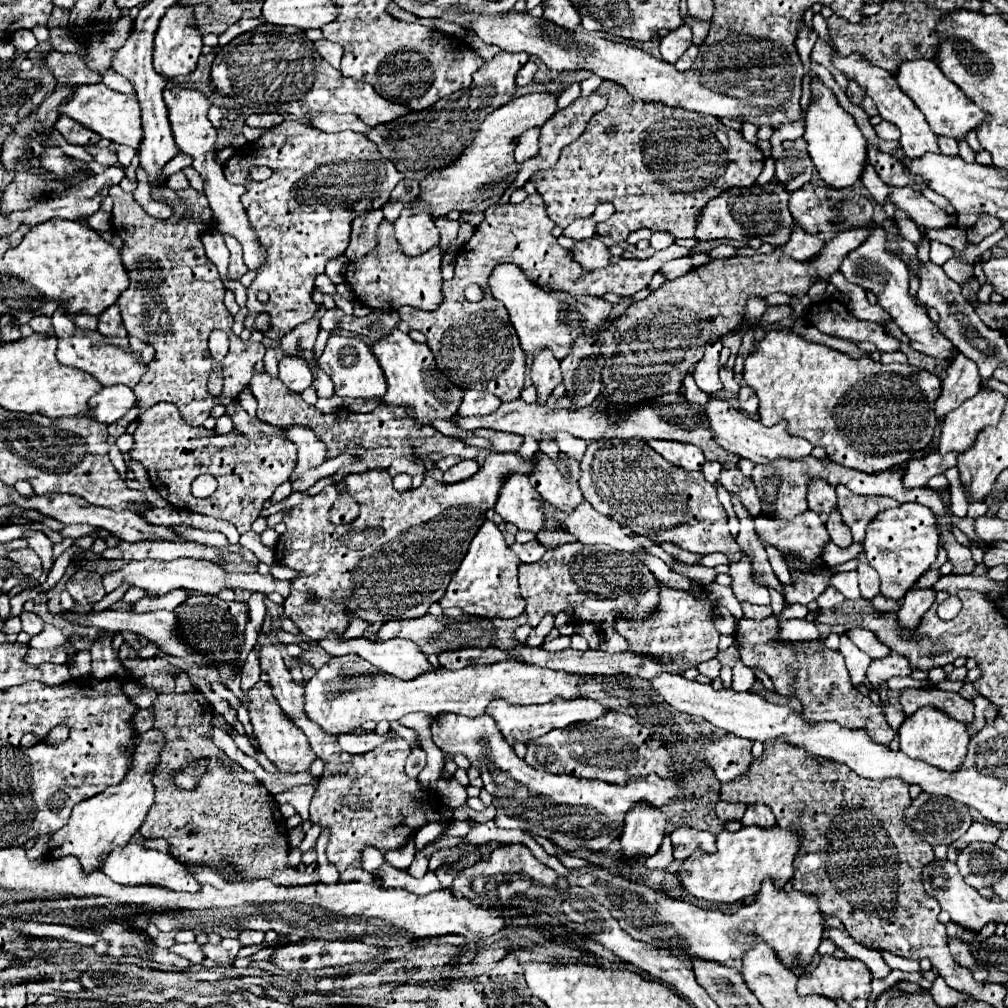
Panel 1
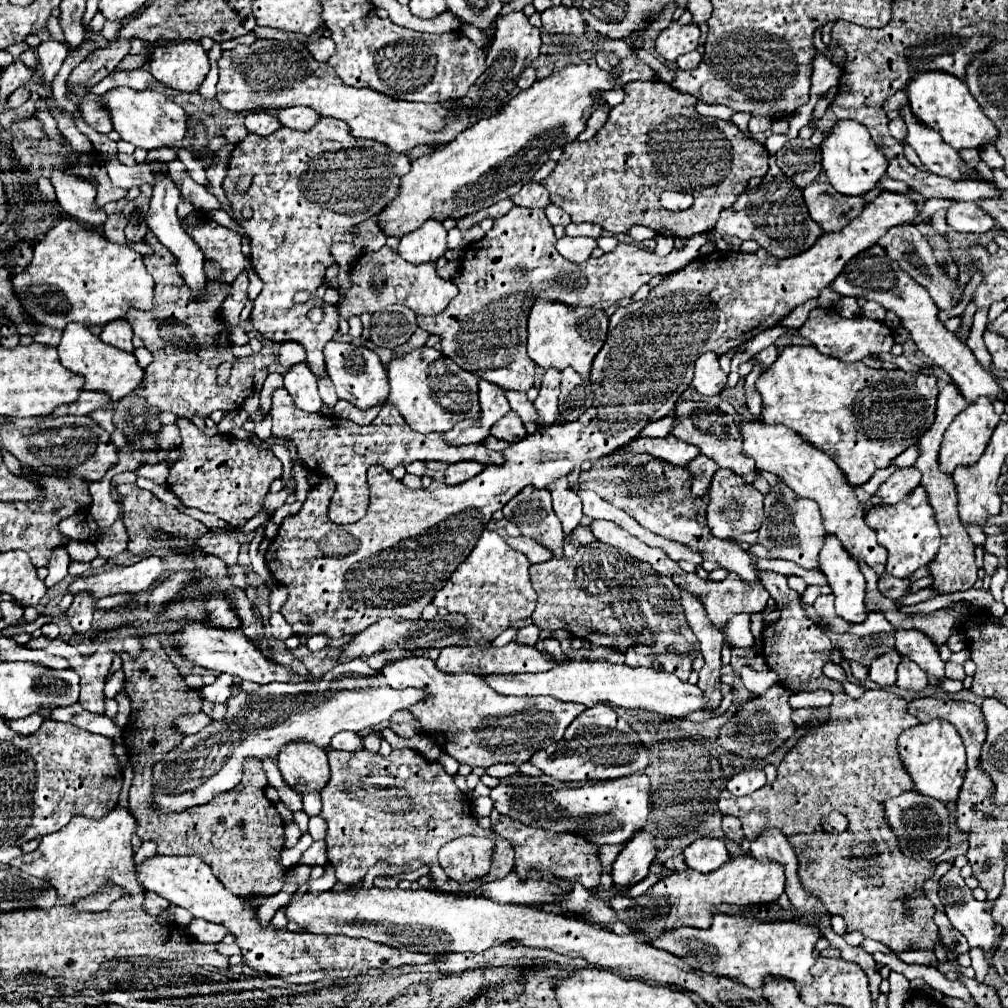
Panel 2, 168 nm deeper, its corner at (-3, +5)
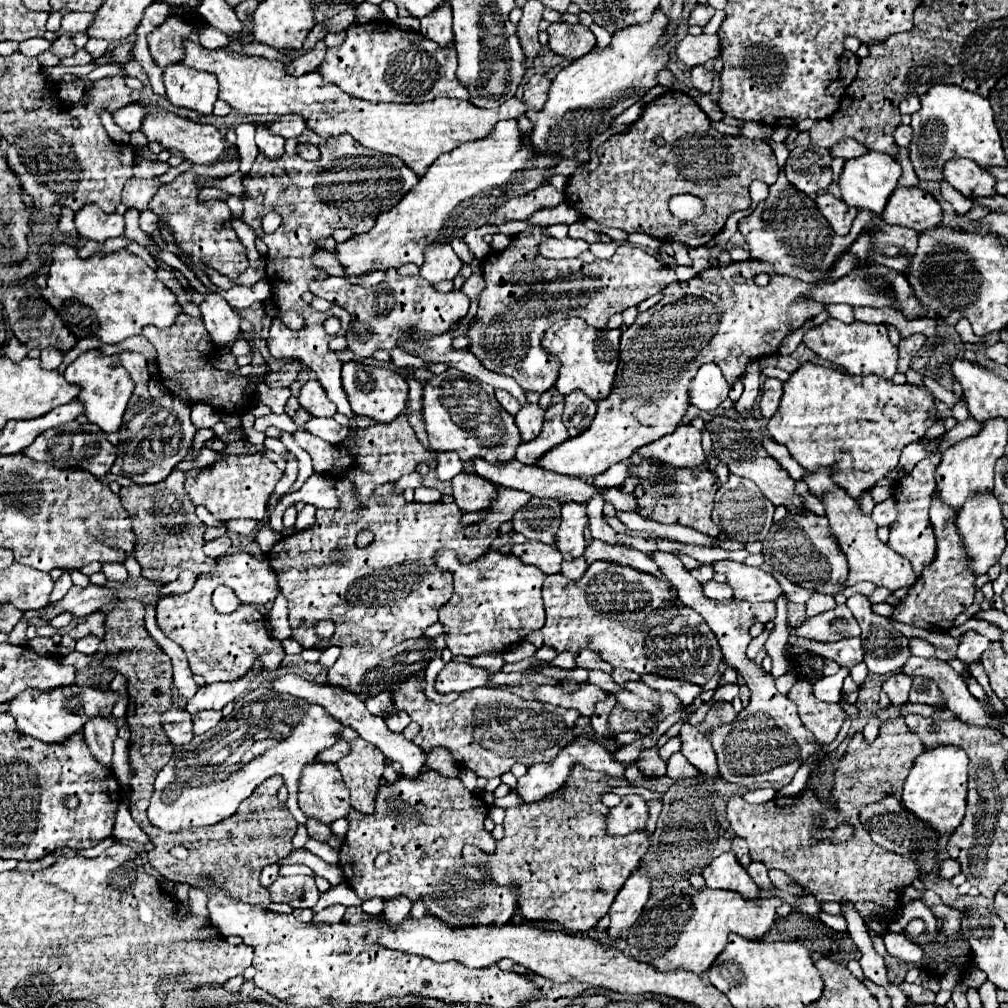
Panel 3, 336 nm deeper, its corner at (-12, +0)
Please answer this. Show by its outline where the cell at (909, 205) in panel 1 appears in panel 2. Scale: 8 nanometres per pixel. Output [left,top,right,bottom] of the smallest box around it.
[946,203,994,233]

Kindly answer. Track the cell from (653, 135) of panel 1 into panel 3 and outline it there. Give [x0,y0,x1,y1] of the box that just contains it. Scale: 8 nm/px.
[565,92,779,248]

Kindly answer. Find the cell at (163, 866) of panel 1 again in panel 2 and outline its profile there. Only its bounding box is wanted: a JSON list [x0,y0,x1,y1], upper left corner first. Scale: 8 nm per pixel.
[134,855,434,985]

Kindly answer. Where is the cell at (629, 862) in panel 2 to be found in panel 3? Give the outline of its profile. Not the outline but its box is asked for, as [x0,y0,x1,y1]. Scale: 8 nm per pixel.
[607,868,651,940]

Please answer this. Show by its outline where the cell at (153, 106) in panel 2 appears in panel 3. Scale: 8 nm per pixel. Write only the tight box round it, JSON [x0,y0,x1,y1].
[141,108,237,164]

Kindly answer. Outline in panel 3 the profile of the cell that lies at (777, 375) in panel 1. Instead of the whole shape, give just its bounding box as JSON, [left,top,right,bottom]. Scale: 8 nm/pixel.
[769,362,933,498]

